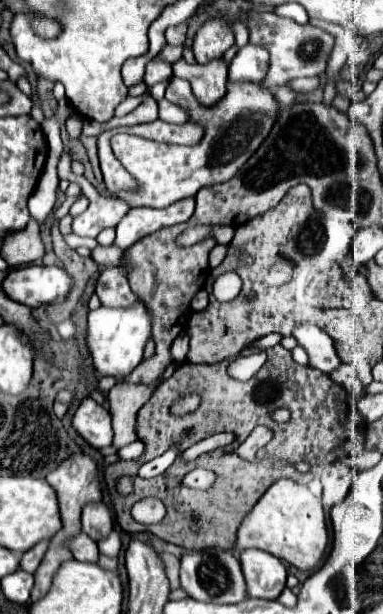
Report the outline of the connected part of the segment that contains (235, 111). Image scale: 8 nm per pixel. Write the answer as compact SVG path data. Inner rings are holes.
M172 78L166 88L166 100L188 110L190 120L204 124L204 140L198 146L170 145L128 134L117 134L111 139L111 147L123 166L128 170L138 186L134 190L122 190L112 194L124 200L130 208L166 208L176 200L196 196L204 186L230 180L240 166L256 152L258 144L268 136L278 104L270 90L260 88L260 84L228 84L228 92L216 108L200 108L190 90L190 82L182 78Z

